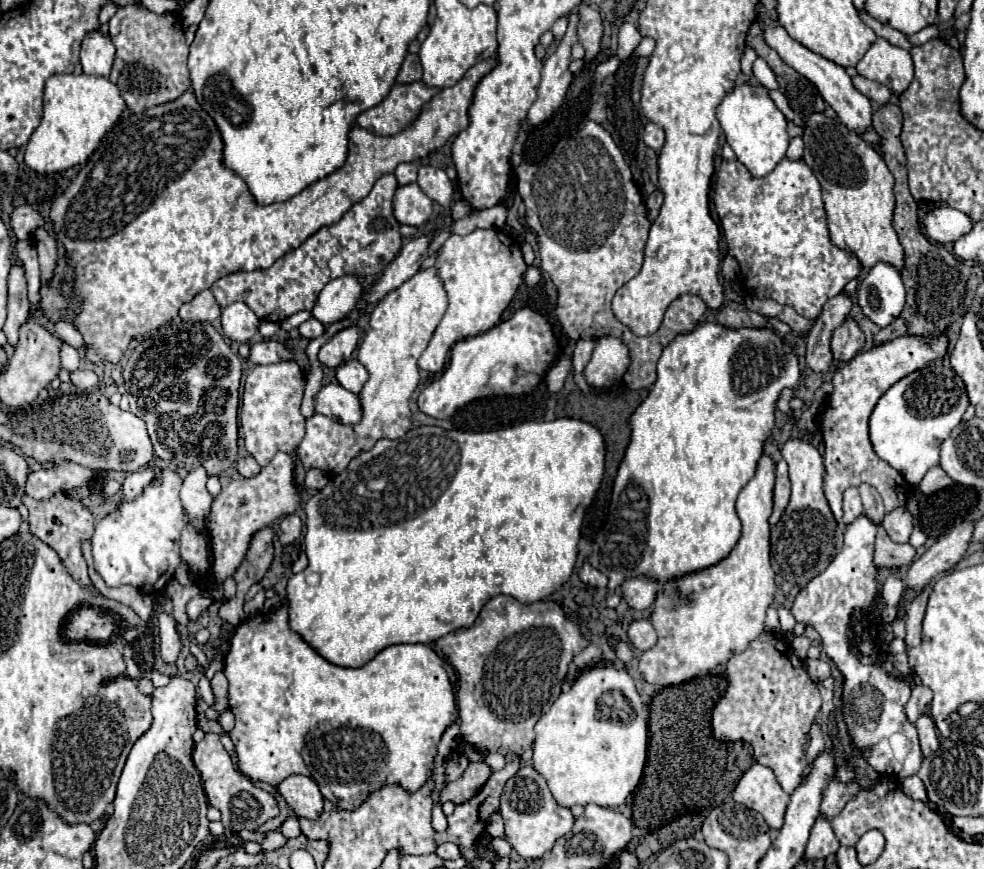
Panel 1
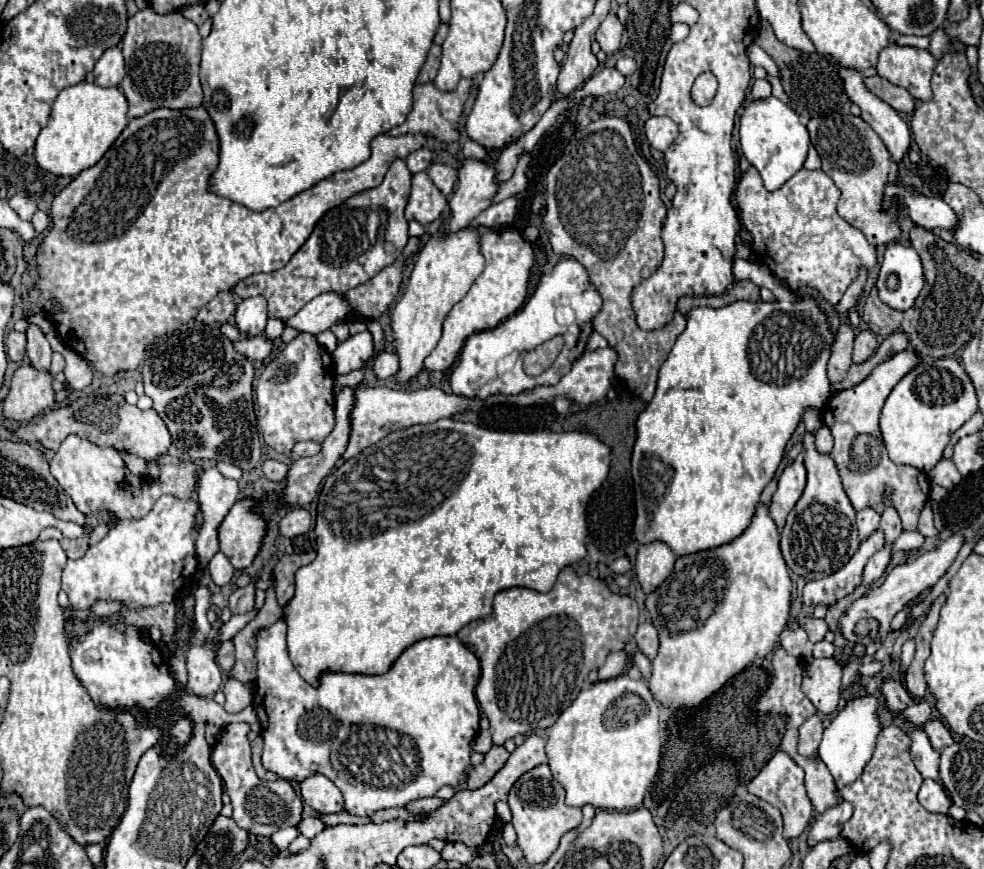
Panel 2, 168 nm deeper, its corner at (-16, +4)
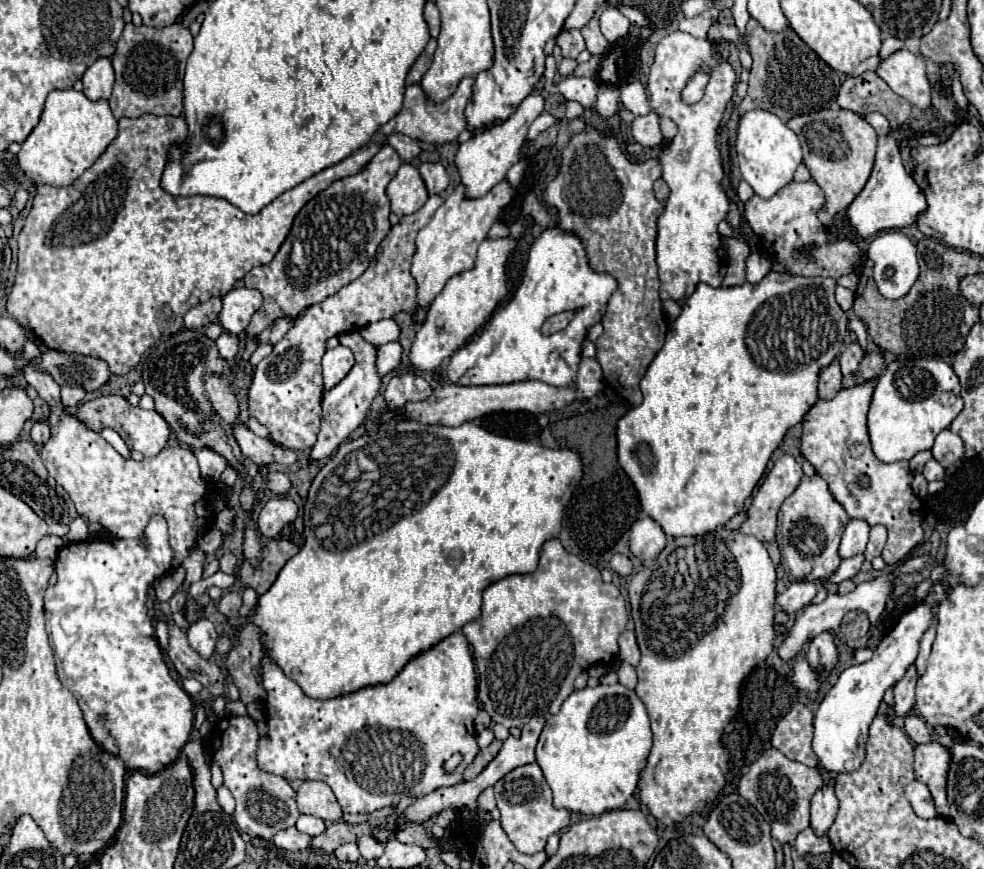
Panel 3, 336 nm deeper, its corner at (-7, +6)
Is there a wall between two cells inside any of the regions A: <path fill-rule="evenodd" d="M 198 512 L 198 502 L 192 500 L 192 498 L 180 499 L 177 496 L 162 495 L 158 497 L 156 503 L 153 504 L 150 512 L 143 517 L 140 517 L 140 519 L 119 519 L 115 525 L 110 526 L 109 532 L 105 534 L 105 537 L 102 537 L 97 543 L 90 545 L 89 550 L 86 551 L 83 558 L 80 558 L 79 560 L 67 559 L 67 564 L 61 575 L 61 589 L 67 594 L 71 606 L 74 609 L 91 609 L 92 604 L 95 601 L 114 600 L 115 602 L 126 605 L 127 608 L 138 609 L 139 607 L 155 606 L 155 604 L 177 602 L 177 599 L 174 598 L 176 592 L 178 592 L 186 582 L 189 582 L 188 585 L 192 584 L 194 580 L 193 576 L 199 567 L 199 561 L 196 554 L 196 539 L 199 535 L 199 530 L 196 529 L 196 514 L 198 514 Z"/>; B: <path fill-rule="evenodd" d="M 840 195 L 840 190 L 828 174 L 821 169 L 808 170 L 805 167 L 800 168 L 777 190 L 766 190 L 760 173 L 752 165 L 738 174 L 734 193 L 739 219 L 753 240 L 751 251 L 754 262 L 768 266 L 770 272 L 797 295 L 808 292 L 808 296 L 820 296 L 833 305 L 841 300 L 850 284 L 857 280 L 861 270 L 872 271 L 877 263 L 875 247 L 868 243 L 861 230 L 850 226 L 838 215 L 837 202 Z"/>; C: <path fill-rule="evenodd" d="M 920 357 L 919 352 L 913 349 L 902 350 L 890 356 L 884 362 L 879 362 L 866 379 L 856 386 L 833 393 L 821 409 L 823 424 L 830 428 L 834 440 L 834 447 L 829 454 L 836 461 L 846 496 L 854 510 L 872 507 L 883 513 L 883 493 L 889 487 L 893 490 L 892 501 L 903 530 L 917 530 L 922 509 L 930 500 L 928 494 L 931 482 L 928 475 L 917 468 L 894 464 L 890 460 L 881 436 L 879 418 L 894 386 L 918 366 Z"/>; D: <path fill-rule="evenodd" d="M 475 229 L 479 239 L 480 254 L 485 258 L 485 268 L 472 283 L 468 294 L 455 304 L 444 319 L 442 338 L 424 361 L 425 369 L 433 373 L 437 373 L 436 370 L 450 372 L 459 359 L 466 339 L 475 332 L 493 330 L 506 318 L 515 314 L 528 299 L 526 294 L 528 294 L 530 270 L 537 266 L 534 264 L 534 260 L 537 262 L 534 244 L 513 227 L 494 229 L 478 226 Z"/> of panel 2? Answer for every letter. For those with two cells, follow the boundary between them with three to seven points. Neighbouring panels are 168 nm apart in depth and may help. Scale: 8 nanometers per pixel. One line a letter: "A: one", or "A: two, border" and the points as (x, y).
A: one
B: one
C: one
D: one

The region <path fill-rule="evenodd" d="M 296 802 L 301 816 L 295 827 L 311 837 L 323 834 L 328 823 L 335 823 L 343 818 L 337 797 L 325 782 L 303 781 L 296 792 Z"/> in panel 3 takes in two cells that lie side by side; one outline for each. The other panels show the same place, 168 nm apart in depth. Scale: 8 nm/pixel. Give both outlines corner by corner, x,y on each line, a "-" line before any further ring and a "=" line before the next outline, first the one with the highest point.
303,781
296,792
296,802
301,814
316,816
327,824
343,818
337,797
325,782
=
301,814
297,819
297,823
295,823
295,827
297,827
300,832
304,832
304,834
310,834
311,837
315,837
325,832
327,823
316,816

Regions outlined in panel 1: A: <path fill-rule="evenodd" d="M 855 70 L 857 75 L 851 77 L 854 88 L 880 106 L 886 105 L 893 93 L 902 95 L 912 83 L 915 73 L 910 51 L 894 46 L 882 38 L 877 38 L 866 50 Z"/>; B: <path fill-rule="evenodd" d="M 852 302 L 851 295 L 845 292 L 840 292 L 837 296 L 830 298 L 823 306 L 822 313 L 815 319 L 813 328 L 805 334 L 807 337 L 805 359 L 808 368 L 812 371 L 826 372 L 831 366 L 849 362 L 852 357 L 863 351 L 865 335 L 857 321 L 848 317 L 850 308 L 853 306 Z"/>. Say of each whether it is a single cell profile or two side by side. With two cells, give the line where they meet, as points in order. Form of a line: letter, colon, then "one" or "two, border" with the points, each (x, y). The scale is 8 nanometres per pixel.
A: two, border (857, 75), (860, 74), (879, 81), (893, 92)
B: two, border (847, 316), (833, 331), (830, 338), (830, 349), (836, 363)

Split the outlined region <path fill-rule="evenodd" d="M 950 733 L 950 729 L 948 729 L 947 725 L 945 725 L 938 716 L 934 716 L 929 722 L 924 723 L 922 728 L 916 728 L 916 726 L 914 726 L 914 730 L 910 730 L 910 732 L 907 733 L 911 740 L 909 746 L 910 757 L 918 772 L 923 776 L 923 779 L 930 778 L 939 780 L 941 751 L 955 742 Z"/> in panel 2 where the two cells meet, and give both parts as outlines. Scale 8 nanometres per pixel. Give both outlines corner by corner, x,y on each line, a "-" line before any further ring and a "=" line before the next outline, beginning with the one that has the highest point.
934,716
929,722
924,723
923,730
930,739
932,749
939,753
955,742
950,734
950,729
938,716
=
916,728
910,730
907,733
911,740
909,749
910,757
918,772
920,772
923,779
939,780
939,763
941,753
932,749
930,739
922,728

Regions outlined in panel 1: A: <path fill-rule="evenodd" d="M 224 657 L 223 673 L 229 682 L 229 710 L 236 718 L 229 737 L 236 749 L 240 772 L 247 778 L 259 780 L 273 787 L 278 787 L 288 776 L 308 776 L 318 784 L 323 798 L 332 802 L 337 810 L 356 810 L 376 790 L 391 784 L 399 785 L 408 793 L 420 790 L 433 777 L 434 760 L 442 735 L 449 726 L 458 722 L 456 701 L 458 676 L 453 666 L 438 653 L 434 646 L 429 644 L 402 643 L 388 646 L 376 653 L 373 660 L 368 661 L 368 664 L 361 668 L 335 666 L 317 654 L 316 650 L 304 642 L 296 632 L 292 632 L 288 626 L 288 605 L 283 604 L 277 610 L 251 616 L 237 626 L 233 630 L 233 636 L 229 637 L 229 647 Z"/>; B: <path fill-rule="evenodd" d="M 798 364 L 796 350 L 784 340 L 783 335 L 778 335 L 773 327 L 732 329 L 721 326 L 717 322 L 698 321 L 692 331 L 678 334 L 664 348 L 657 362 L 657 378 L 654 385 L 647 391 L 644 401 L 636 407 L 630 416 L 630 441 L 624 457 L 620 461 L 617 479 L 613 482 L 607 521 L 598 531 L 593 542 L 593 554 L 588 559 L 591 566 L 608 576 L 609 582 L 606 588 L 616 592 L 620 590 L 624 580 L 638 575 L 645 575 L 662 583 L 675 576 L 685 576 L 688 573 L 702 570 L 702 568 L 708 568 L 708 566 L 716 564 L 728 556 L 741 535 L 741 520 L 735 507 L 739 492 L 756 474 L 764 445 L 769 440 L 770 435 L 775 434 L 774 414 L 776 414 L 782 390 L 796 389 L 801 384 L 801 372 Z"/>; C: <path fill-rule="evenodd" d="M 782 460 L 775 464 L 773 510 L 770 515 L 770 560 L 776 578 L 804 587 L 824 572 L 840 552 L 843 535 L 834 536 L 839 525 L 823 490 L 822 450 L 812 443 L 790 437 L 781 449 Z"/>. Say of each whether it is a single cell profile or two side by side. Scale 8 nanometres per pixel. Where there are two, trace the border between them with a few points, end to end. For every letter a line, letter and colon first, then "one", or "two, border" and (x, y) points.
A: one
B: one
C: two, border (784, 459), (790, 482), (790, 494), (782, 514), (771, 526)

